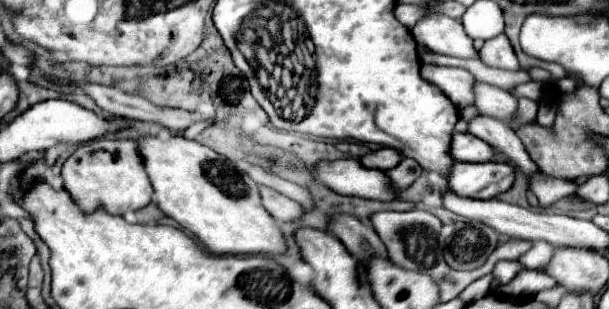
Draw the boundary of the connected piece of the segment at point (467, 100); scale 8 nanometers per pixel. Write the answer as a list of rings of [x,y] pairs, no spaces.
[[[423,64],[421,66],[421,76],[435,84],[443,94],[461,110],[465,106],[473,106],[475,94],[473,85],[475,77],[464,68],[447,68],[447,66],[431,66]]]

